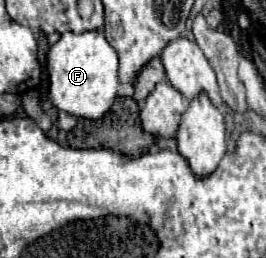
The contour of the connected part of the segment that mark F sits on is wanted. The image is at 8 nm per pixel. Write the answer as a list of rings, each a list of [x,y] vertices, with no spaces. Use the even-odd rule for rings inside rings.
[[[89,30],[83,34],[67,32],[61,34],[59,42],[49,48],[47,54],[49,70],[49,100],[61,112],[73,114],[77,118],[97,120],[113,104],[119,88],[117,78],[117,52],[105,40],[103,32]]]

